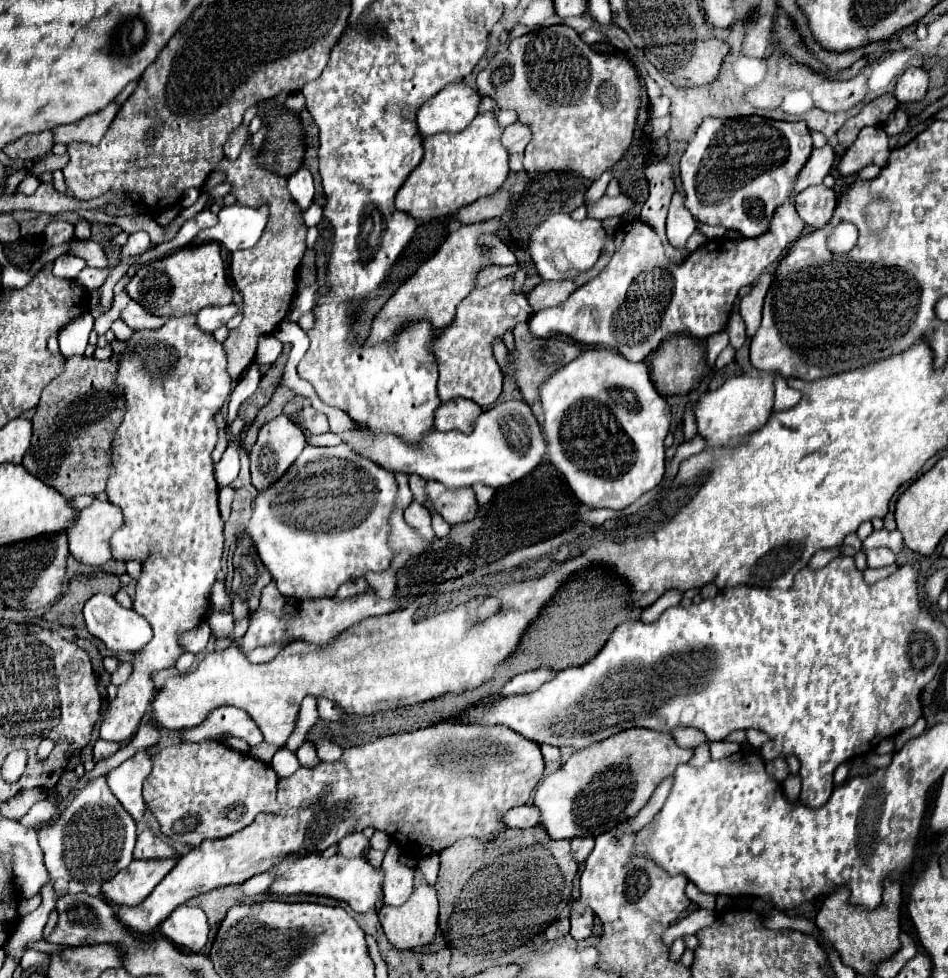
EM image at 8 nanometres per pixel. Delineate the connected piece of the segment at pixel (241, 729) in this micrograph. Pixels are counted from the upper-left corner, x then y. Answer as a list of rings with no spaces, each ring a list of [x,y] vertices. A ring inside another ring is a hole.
[[[236,707],[214,709],[202,725],[182,729],[178,733],[178,739],[182,743],[198,743],[198,741],[208,741],[208,739],[222,741],[228,737],[244,739],[250,747],[262,743],[262,733],[252,721],[252,717]]]

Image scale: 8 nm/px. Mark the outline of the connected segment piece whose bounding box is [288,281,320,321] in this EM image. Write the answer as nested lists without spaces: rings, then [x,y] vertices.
[[[316,281],[314,285],[310,285],[310,287],[302,289],[300,293],[296,293],[292,311],[288,313],[288,319],[290,319],[290,321],[298,321],[304,313],[312,311],[312,307],[314,307],[314,303],[316,303],[316,297],[318,297],[318,289],[320,289],[320,283]]]

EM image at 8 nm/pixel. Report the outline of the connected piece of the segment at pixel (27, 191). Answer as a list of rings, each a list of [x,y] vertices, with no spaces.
[[[30,175],[30,177],[26,177],[26,179],[18,185],[18,191],[24,193],[24,195],[32,195],[32,193],[38,189],[38,185],[40,185],[38,177],[36,177],[36,175]]]

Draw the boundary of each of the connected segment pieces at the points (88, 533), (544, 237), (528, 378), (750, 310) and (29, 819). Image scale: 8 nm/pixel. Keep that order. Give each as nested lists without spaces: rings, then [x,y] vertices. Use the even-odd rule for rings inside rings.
[[[94,501],[76,513],[66,529],[70,555],[86,565],[102,565],[110,555],[110,537],[124,523],[122,511],[110,501]]]
[[[554,213],[542,225],[532,229],[528,239],[528,251],[542,279],[560,281],[590,269],[602,251],[604,237],[606,237],[606,231],[602,223],[596,219],[576,221],[568,213]]]
[[[520,323],[516,325],[514,333],[514,349],[510,351],[508,359],[514,363],[514,383],[518,385],[524,401],[530,405],[534,417],[542,423],[542,405],[540,405],[540,395],[538,395],[538,385],[556,369],[560,369],[562,365],[570,363],[572,359],[576,359],[580,355],[580,349],[576,345],[572,345],[570,341],[558,341],[558,339],[536,339],[530,331],[528,325]]]
[[[766,271],[766,273],[758,279],[758,283],[752,287],[752,291],[750,291],[746,297],[742,297],[742,301],[740,301],[740,315],[742,315],[744,323],[746,323],[746,333],[748,333],[748,337],[752,337],[754,331],[760,327],[762,301],[764,301],[764,297],[766,297],[766,291],[768,291],[770,283],[772,283],[772,277],[774,277],[774,275],[772,275],[770,271]]]
[[[44,799],[38,801],[24,817],[22,817],[22,825],[26,827],[36,827],[40,821],[48,821],[54,815],[54,801],[52,799]]]

